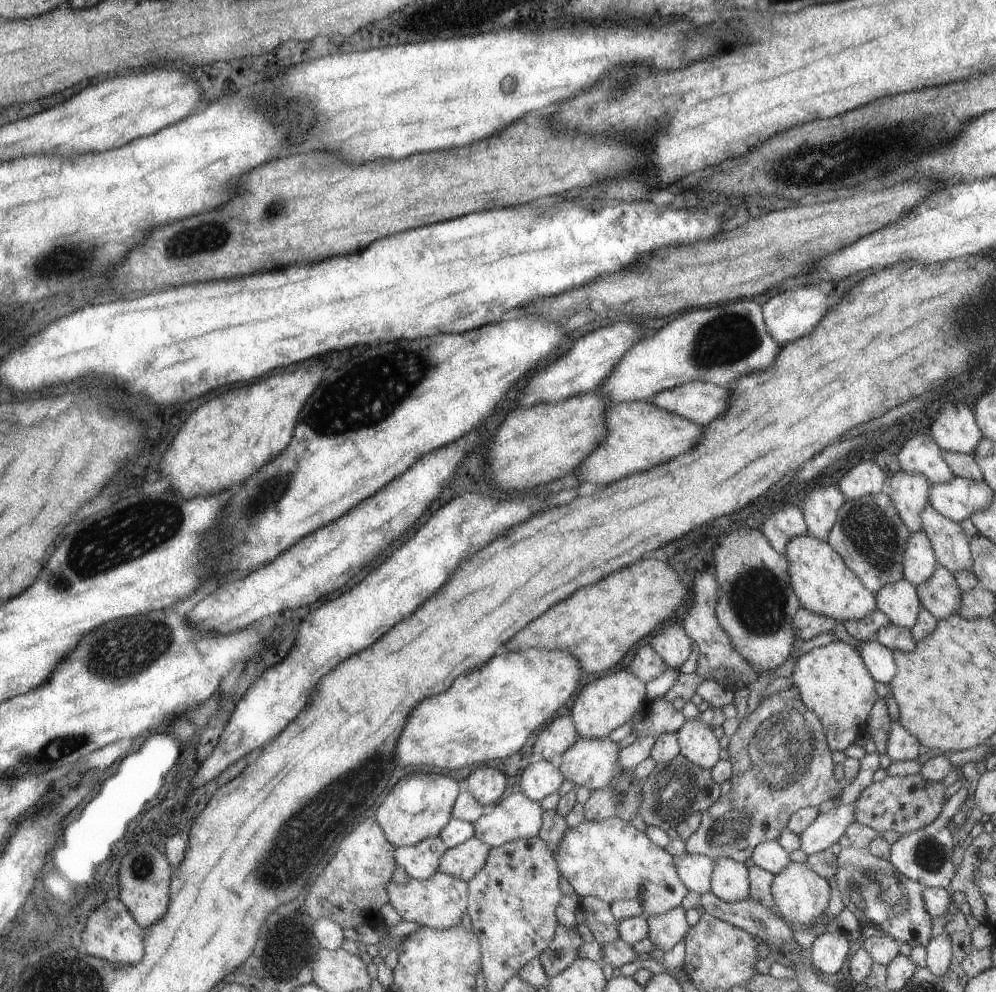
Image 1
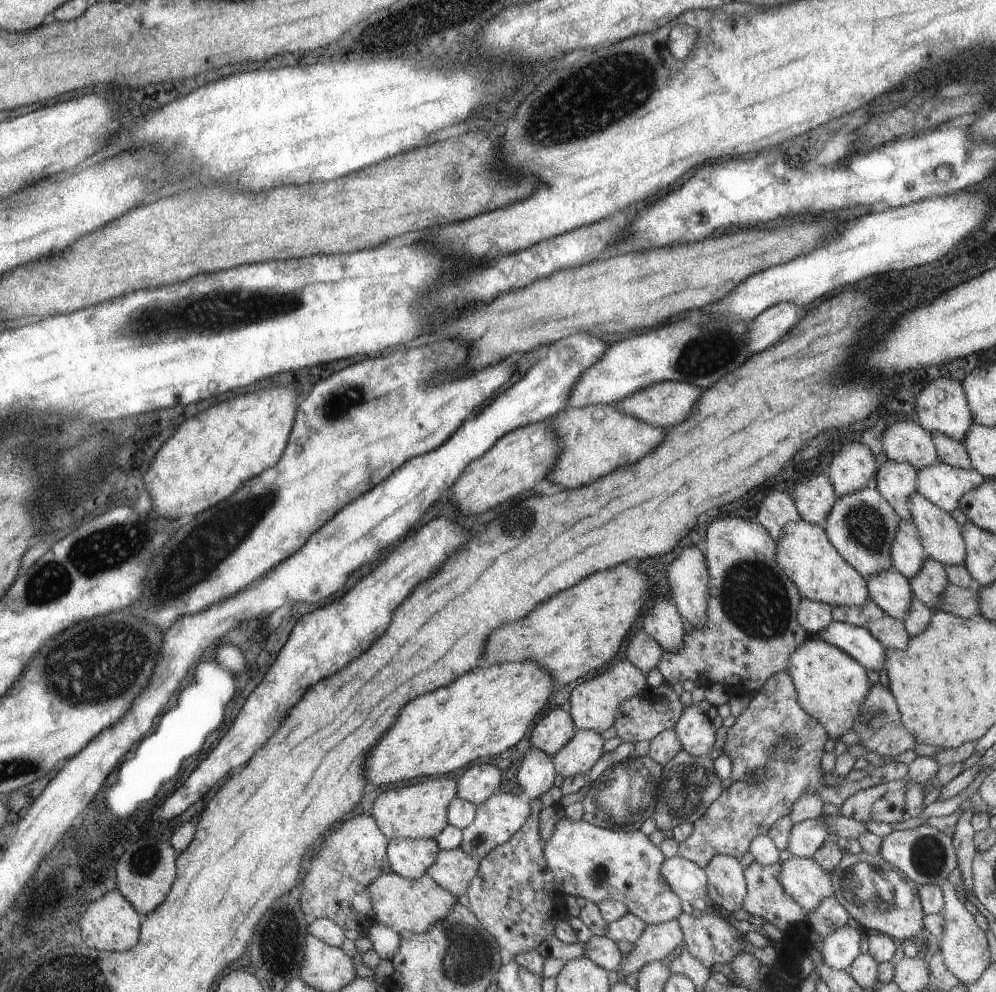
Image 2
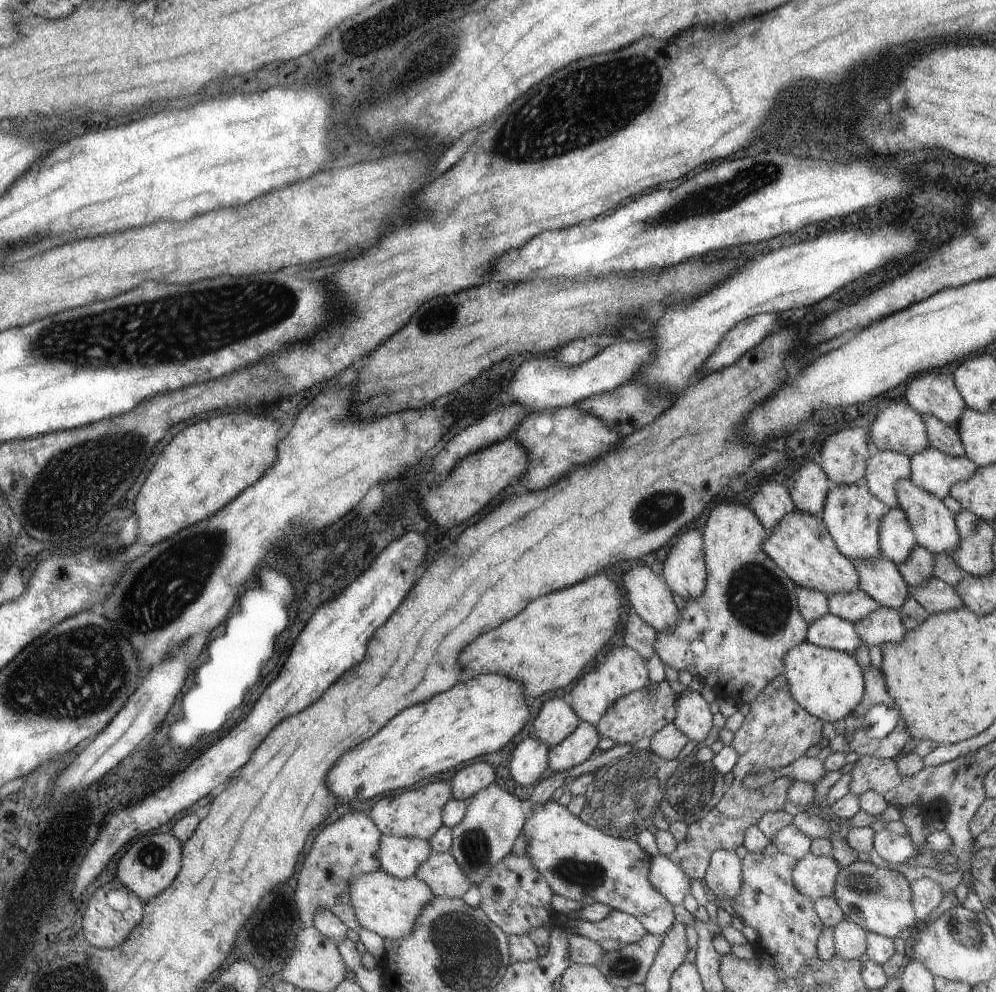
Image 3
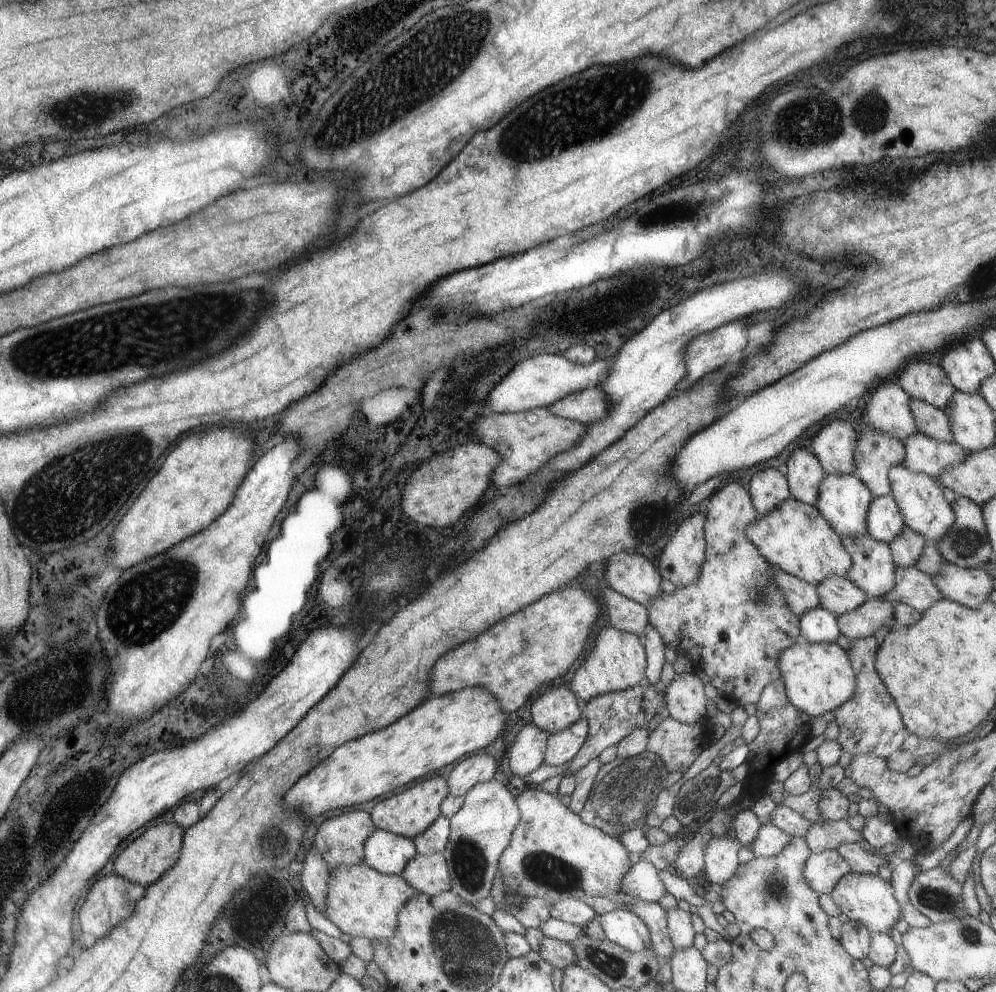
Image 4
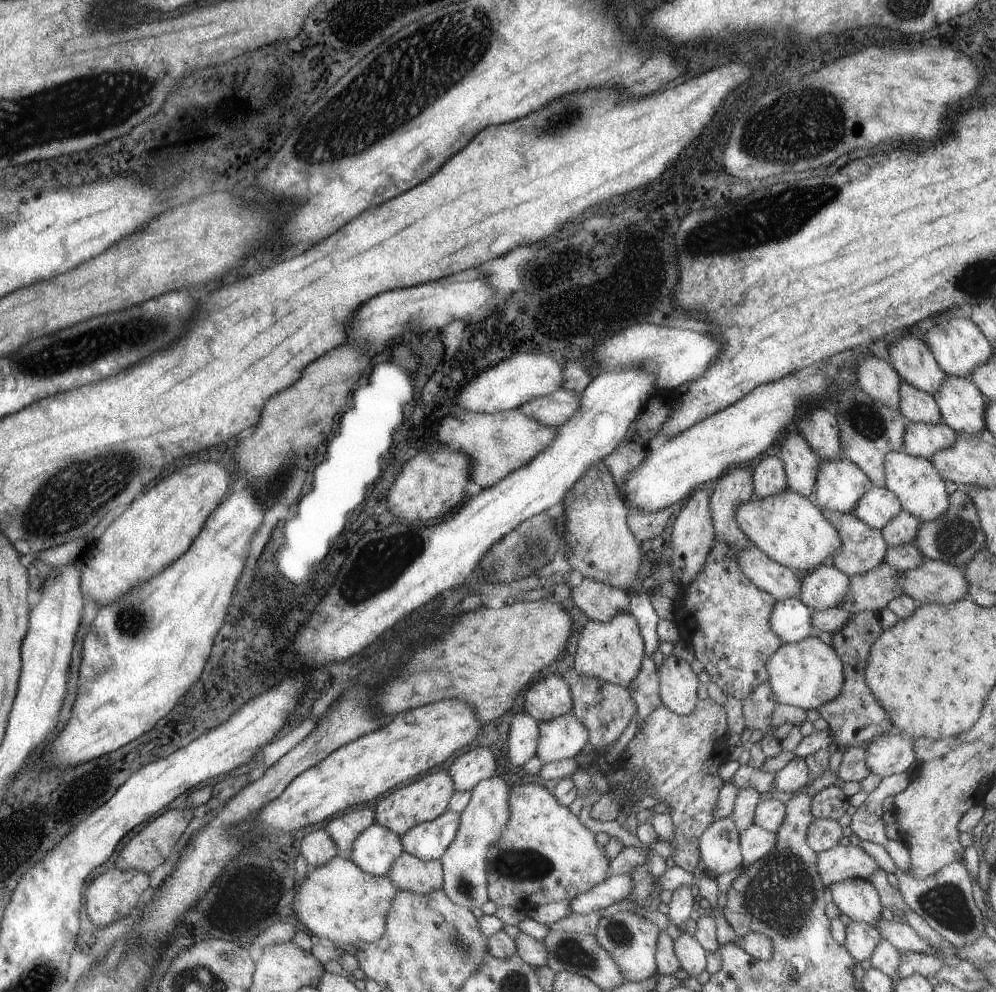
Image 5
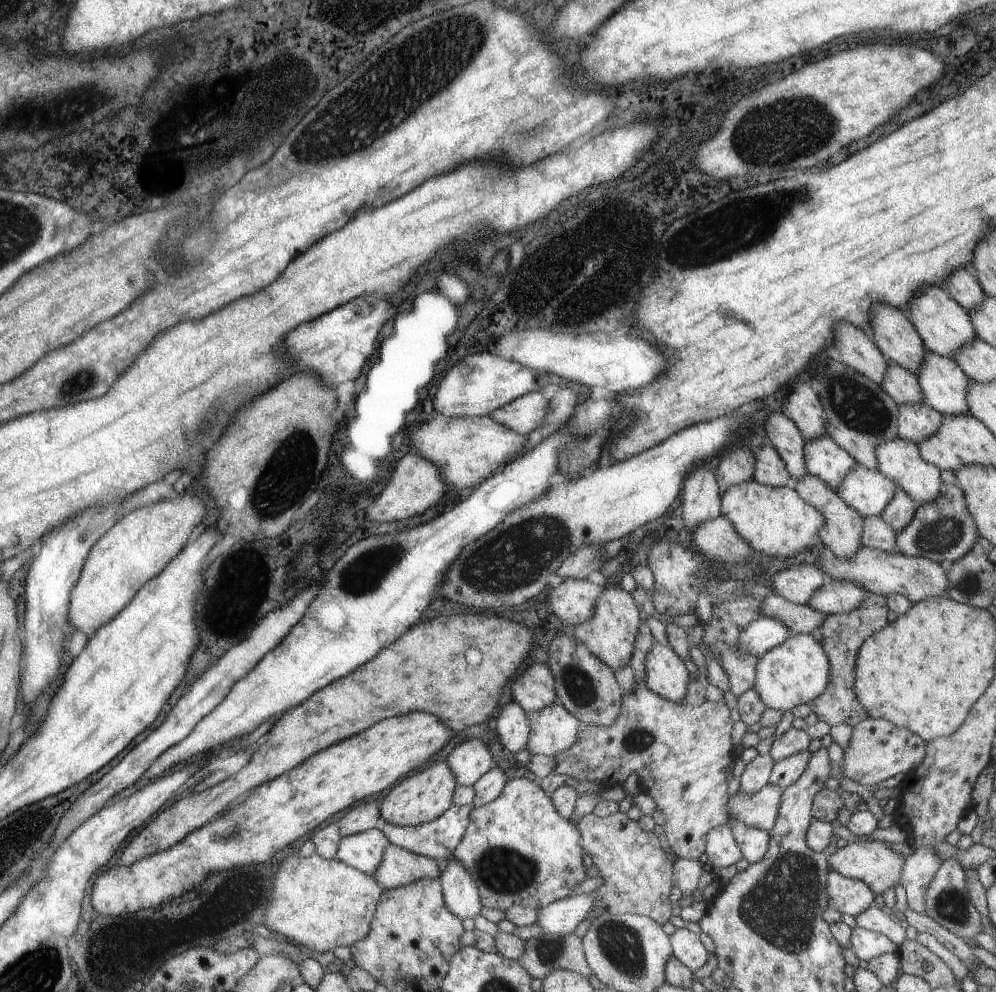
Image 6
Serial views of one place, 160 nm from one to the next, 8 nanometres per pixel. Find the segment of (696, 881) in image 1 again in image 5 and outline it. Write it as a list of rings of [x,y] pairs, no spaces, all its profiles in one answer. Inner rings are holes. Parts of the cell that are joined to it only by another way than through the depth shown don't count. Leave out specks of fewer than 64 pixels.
[[[630,872],[609,877],[568,901],[568,912],[571,915],[584,915],[603,909],[626,898],[633,888],[634,878],[630,876]]]

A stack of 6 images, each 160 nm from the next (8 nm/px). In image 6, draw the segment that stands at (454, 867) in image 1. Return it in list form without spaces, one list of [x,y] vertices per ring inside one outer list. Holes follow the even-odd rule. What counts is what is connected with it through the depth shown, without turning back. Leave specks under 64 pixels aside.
[[[388,844],[379,868],[370,875],[383,890],[389,890],[414,883],[417,879],[438,878],[438,870],[433,859]]]

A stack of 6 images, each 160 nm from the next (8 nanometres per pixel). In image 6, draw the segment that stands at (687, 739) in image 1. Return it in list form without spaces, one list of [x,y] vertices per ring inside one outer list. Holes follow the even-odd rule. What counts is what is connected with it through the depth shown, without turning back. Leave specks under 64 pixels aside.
[[[654,642],[643,659],[643,666],[643,683],[651,692],[671,702],[680,701],[686,694],[689,672],[669,646]]]

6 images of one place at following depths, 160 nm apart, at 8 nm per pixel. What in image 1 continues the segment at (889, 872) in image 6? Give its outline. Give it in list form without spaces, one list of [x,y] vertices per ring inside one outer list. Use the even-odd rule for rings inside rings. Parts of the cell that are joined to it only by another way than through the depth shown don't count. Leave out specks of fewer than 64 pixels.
[[[789,861],[781,872],[774,875],[774,880],[770,884],[770,892],[774,898],[775,912],[779,912],[783,920],[791,923],[793,928],[811,927],[822,920],[830,900],[830,887],[827,880],[819,876],[806,862]]]

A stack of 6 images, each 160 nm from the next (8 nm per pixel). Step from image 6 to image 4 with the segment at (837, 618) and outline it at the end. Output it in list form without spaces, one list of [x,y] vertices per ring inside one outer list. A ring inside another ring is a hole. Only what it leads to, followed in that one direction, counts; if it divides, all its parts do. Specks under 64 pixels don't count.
[[[873,635],[853,639],[847,652],[855,672],[856,686],[854,694],[845,703],[831,711],[838,726],[836,741],[841,750],[847,754],[872,754],[886,759],[902,748],[909,733],[895,701],[887,692],[886,685],[874,667],[877,645]]]

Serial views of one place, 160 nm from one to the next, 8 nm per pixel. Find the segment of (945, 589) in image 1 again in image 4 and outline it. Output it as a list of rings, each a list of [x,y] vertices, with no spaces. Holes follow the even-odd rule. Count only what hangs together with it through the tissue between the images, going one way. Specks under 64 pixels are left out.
[[[904,524],[901,534],[895,536],[889,543],[894,566],[897,568],[913,567],[926,543],[924,536]]]

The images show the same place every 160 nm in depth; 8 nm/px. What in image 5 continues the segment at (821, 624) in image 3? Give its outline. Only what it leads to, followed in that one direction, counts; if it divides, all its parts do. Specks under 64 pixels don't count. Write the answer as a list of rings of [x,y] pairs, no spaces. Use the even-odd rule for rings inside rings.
[[[791,597],[776,602],[770,616],[770,628],[783,643],[794,643],[819,633],[810,621],[812,610],[799,599]]]

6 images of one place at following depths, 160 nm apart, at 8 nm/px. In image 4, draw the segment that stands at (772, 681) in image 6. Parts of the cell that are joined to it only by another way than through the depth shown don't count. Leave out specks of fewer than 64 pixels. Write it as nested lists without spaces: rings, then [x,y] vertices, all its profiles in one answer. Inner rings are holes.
[[[799,639],[778,656],[778,671],[790,703],[813,719],[841,706],[855,692],[855,672],[848,654],[837,643],[808,643]]]

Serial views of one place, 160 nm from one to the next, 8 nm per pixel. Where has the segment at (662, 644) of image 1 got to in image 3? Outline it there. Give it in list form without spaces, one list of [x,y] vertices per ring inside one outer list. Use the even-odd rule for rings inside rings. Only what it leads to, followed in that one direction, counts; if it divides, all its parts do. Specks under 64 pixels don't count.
[[[635,566],[625,572],[623,586],[633,609],[656,632],[669,631],[677,624],[677,606],[666,581],[647,566]]]

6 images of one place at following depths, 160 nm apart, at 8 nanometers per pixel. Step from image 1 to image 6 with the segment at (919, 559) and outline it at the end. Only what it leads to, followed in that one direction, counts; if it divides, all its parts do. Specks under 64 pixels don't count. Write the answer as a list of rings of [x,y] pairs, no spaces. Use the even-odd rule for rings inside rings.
[[[857,464],[841,486],[836,488],[839,498],[861,516],[879,515],[894,496],[896,485],[879,469]]]

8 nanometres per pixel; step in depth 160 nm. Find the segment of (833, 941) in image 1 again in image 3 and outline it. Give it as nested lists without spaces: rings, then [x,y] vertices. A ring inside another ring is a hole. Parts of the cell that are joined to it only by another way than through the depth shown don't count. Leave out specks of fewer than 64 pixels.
[[[841,919],[833,927],[834,954],[843,960],[859,958],[865,952],[865,932],[854,921]]]

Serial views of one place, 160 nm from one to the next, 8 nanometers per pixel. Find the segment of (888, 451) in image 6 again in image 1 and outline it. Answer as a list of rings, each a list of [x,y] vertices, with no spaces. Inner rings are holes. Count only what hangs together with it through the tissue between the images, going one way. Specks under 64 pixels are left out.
[[[930,506],[923,510],[921,518],[922,532],[930,538],[931,545],[934,546],[938,565],[949,569],[953,574],[969,571],[974,564],[974,558],[967,548],[967,536],[963,534],[959,523],[948,520]]]

